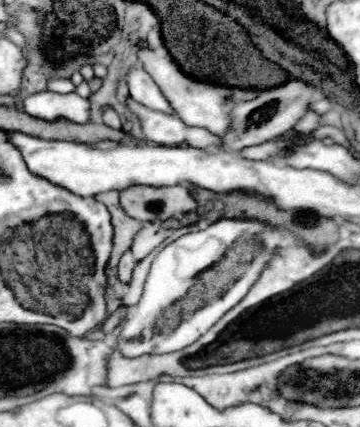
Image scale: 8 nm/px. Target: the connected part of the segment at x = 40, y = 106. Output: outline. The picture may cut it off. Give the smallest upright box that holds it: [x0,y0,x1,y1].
[21,91,89,123]

